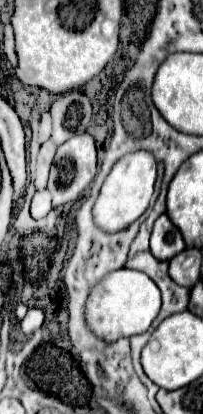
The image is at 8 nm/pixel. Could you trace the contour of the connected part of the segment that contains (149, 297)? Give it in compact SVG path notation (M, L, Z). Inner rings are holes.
M120 268L106 274L106 278L102 278L102 282L98 282L98 286L94 286L94 290L90 290L86 298L86 318L90 320L90 328L100 340L106 340L108 344L116 342L118 338L130 338L146 332L158 312L158 286L146 274L130 268Z

